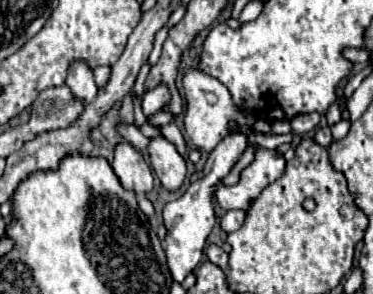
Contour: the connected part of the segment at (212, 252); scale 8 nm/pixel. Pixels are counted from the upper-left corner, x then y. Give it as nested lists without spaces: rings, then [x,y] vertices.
[[[209,243],[209,245],[207,245],[205,255],[207,255],[207,259],[209,259],[209,261],[213,261],[215,265],[219,265],[221,269],[225,269],[225,267],[227,267],[227,253],[225,253],[221,247],[217,247],[215,243]]]

